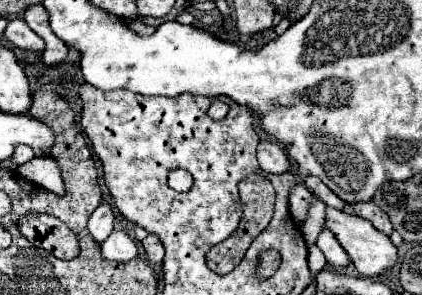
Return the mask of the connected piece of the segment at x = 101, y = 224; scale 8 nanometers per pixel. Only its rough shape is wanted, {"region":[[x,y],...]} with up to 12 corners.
{"region":[[103,203],[89,219],[97,243],[105,241],[115,221],[111,205]]}

